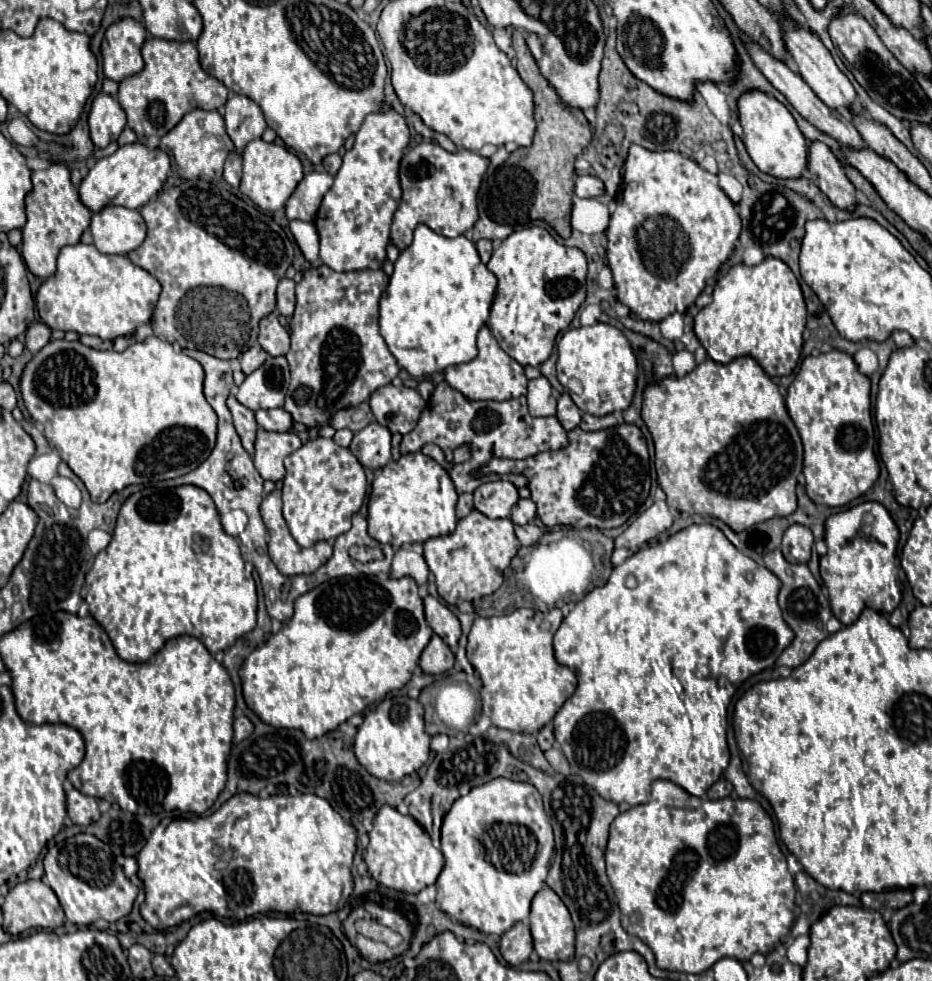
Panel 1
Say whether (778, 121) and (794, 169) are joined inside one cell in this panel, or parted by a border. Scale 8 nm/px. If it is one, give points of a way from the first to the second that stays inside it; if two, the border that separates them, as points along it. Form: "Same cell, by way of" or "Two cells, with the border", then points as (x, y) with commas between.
Same cell, by way of (783, 145)

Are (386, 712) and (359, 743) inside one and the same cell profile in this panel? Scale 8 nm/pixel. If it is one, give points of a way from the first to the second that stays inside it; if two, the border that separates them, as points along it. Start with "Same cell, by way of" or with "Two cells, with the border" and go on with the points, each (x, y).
Same cell, by way of (382, 733), (361, 740)

